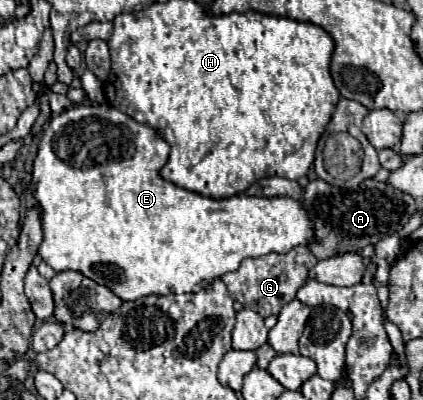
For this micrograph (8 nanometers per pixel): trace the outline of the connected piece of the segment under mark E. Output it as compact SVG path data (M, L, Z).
M75 104L73 108L61 112L59 116L53 116L43 130L41 142L39 142L39 150L37 150L37 158L33 162L33 194L35 200L41 208L43 214L43 242L39 248L41 258L55 270L55 272L63 272L63 270L77 270L83 276L91 278L97 284L107 286L113 294L117 294L121 300L137 300L149 294L183 294L183 292L199 292L201 288L205 288L207 284L211 284L213 280L221 278L227 272L235 272L239 268L239 264L245 258L259 258L265 254L287 254L291 248L295 246L309 246L311 242L315 242L315 232L313 232L313 220L309 218L309 212L303 208L301 200L291 200L287 196L283 198L259 198L259 196L245 196L245 194L237 194L231 198L209 198L209 196L201 196L197 192L179 188L171 182L167 182L165 178L161 178L159 170L165 166L169 158L169 144L159 136L159 132L147 124L139 124L137 120L133 120L131 116L127 116L125 112L117 110L111 104L101 104L101 106L93 106L93 104Z

